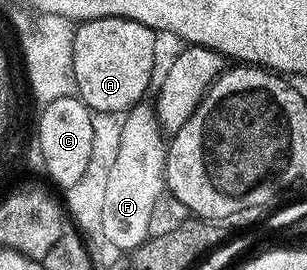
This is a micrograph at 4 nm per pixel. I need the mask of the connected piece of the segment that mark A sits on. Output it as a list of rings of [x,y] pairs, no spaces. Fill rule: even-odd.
[[[122,16],[81,22],[76,29],[72,50],[72,77],[80,100],[92,111],[131,111],[145,98],[152,83],[156,38],[155,30]]]

